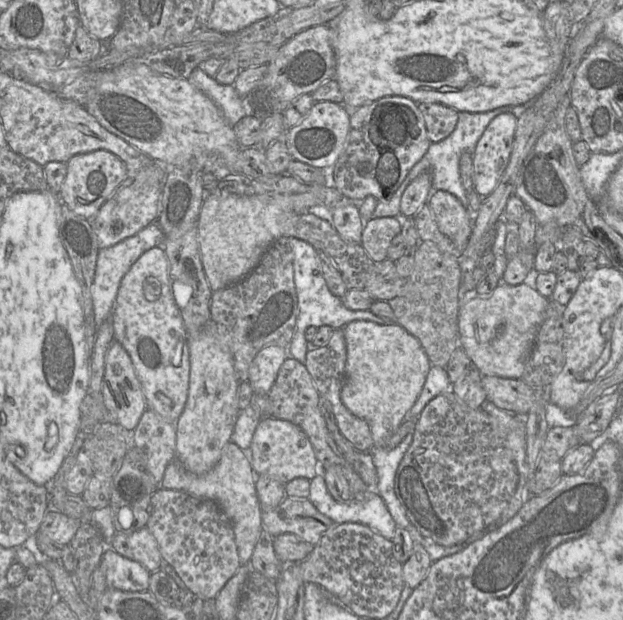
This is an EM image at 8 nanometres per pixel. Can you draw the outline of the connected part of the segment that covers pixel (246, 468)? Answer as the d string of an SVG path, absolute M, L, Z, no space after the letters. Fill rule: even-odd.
M229 441L223 448L220 459L215 466L201 475L189 472L177 459L173 459L165 469L160 487L184 491L215 502L233 528L240 565L249 565L262 530L261 506L255 489L256 476L247 454Z

